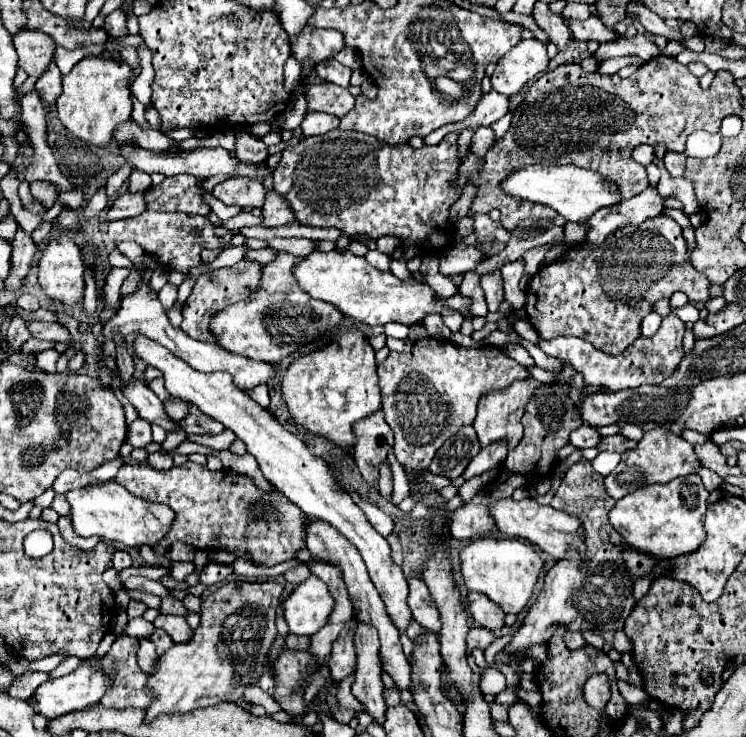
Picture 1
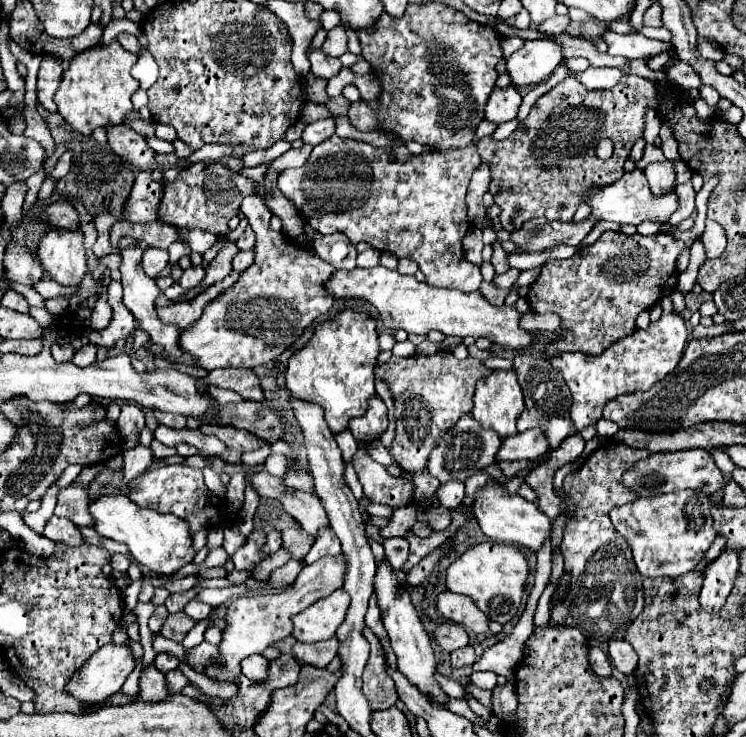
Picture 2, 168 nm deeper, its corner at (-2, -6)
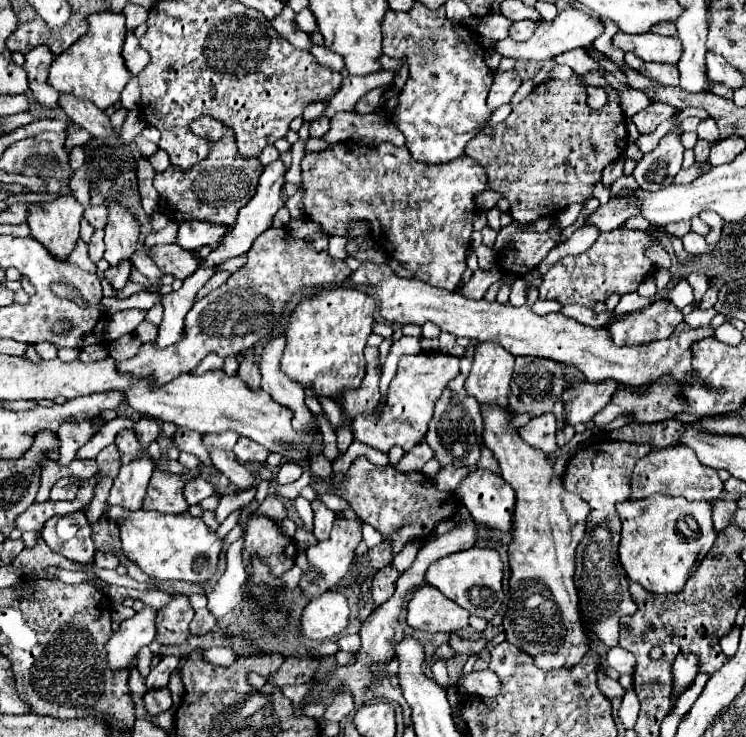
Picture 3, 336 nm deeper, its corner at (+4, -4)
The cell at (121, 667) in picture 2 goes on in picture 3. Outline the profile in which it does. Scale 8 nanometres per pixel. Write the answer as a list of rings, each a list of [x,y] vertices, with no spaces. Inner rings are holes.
[[[144,607],[132,619],[122,621],[118,631],[112,633],[110,641],[106,643],[106,665],[112,673],[128,669],[138,649],[154,641],[156,635],[154,619],[156,619],[156,609]]]

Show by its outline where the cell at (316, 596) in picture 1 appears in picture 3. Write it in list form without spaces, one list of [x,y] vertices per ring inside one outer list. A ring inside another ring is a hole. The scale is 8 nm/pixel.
[[[328,591],[306,605],[300,615],[300,633],[312,641],[326,641],[346,629],[348,601],[340,591]]]

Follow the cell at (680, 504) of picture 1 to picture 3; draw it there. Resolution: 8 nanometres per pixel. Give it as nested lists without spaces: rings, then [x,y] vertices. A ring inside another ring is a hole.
[[[654,493],[646,499],[628,499],[616,505],[622,521],[620,561],[628,579],[640,583],[652,593],[676,593],[700,565],[700,559],[716,541],[712,527],[712,505],[694,503],[684,497]]]

